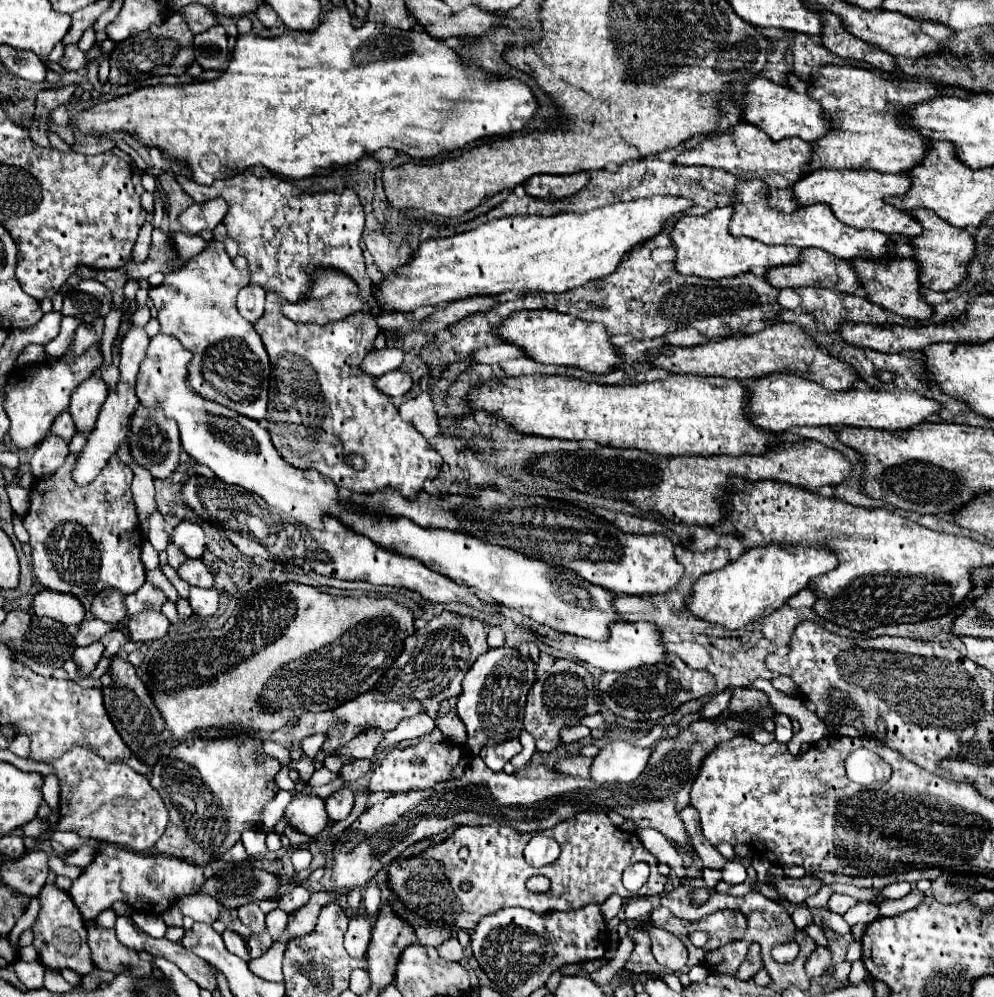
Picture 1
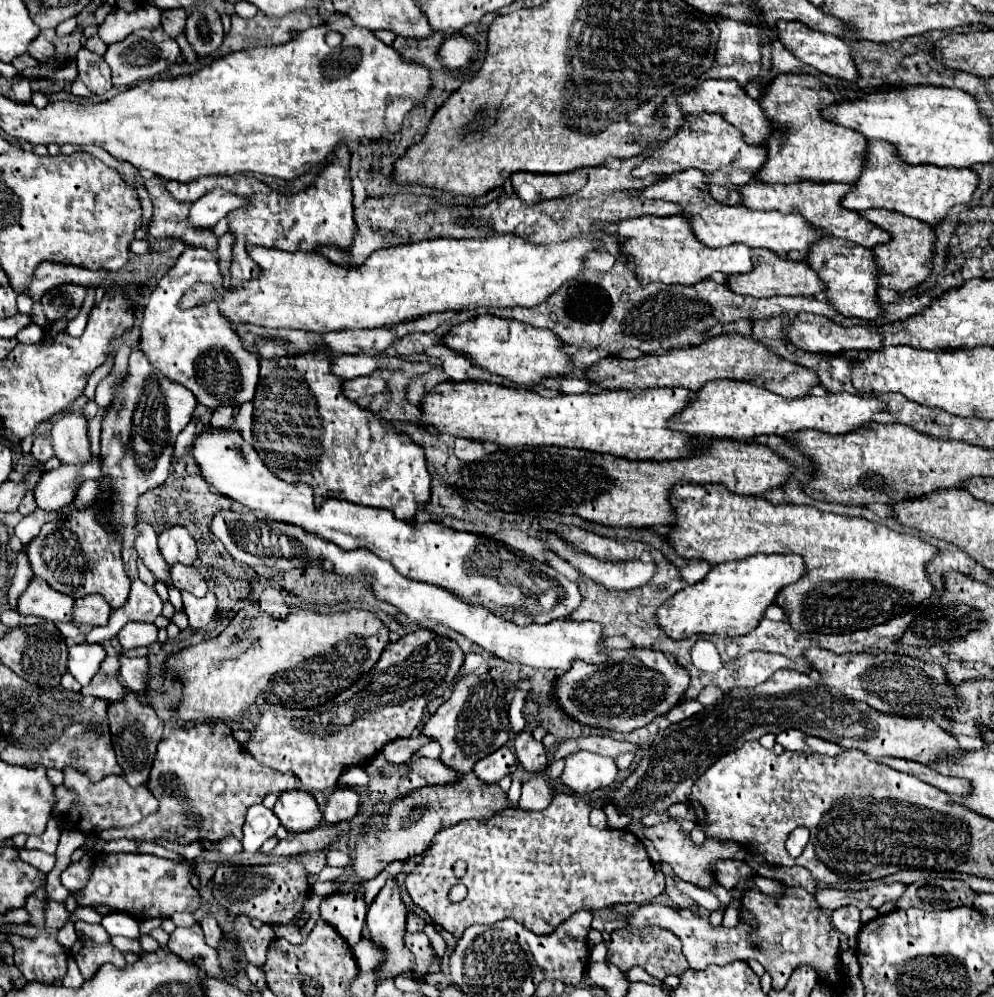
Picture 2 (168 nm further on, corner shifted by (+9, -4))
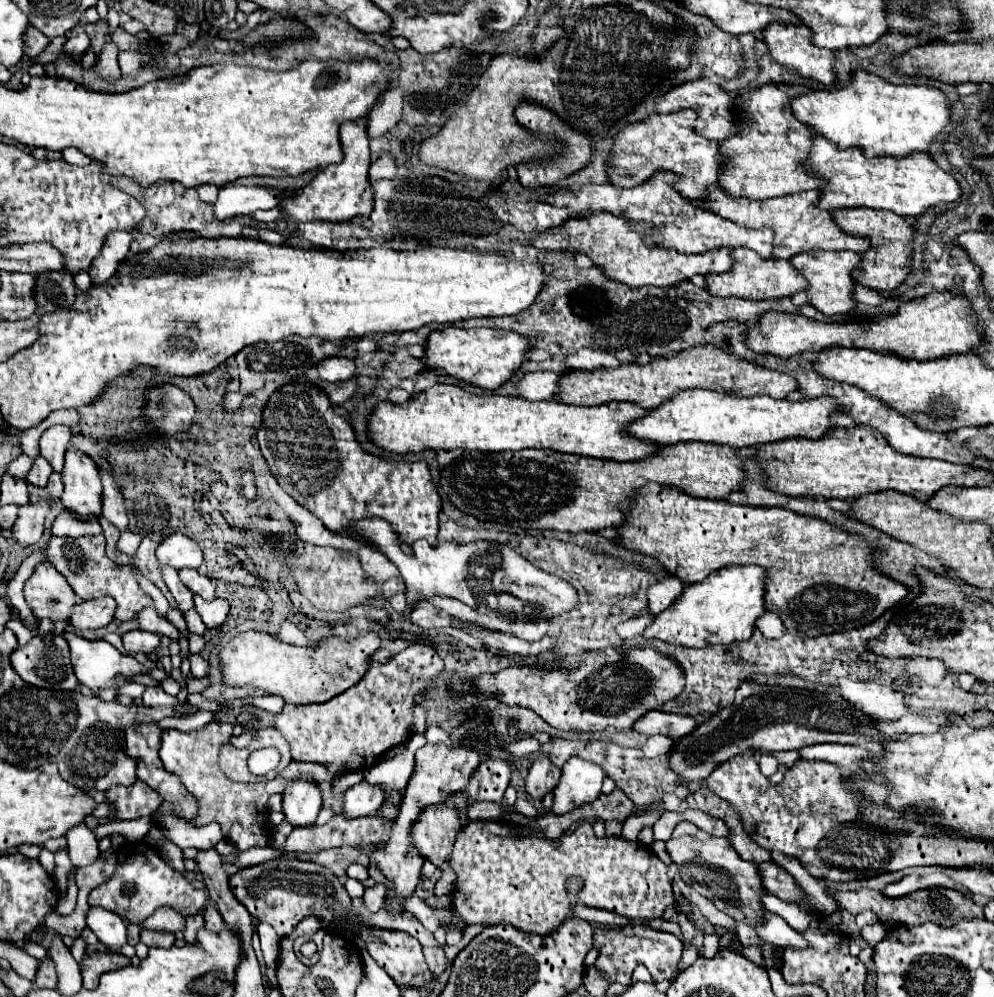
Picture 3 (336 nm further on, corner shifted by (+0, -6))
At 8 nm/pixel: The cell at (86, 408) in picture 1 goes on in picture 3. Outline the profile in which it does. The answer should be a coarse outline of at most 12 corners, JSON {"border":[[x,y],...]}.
{"border":[[67,448],[61,504],[79,516],[101,514],[93,458]]}

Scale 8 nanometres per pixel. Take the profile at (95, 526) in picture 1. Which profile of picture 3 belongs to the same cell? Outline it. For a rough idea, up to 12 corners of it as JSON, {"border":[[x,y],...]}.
{"border":[[53,536],[47,560],[81,600],[111,596],[131,620],[153,600],[105,536]]}

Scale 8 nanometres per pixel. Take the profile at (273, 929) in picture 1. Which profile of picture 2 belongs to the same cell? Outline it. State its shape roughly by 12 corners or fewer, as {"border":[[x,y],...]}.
{"border":[[200,924],[176,928],[166,948],[222,980],[218,954]]}

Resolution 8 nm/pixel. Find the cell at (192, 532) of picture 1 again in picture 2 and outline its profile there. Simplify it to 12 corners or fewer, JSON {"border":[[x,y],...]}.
{"border":[[182,526],[158,536],[160,554],[170,566],[192,566],[196,542]]}

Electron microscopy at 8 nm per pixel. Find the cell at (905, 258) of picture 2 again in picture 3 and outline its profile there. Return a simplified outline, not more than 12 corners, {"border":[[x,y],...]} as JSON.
{"border":[[873,208],[831,212],[869,236],[853,278],[895,290],[913,274],[915,226]]}

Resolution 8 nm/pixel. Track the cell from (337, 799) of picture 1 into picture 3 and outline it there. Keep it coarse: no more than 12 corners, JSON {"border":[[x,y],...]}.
{"border":[[363,780],[345,792],[343,816],[371,816],[381,808],[381,786]]}

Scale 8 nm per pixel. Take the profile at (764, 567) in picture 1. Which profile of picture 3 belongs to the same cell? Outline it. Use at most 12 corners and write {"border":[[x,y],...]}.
{"border":[[727,566],[683,594],[645,638],[703,648],[749,640],[767,570]]}

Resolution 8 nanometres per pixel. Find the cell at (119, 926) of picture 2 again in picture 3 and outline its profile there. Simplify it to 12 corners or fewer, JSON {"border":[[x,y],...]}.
{"border":[[91,908],[87,926],[107,948],[127,942],[127,922]]}

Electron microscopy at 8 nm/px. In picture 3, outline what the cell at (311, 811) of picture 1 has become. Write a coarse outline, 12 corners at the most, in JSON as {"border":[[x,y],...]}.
{"border":[[293,780],[283,814],[293,826],[313,826],[321,810],[315,780]]}

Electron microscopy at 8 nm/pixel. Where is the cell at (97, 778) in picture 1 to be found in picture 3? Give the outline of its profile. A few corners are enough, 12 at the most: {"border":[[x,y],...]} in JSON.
{"border":[[141,780],[105,792],[99,824],[151,816],[163,802]]}

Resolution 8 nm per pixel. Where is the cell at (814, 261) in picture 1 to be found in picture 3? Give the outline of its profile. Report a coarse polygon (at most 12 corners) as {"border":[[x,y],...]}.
{"border":[[735,248],[733,272],[705,276],[715,296],[793,296],[807,278],[789,260]]}

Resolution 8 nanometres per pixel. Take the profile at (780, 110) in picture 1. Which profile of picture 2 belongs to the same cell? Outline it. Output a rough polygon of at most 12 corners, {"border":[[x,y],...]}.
{"border":[[706,80],[676,98],[684,114],[714,112],[760,146],[774,130],[736,80]]}

